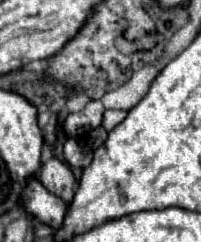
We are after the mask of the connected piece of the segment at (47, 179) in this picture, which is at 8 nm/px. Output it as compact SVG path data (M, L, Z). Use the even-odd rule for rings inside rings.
M51 157L47 159L41 169L39 169L39 181L43 183L43 187L61 197L63 201L71 201L73 199L73 183L75 183L75 177L69 169L69 165L65 165L63 161L59 161L57 157Z

